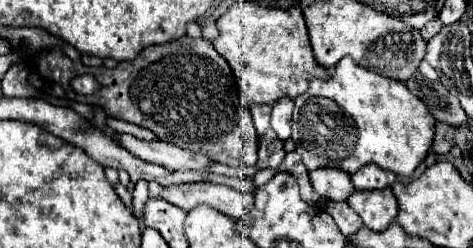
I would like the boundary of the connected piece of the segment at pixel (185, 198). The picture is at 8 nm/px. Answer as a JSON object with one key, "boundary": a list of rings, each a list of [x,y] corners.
{"boundary":[[[205,182],[163,186],[159,198],[179,206],[185,212],[193,210],[199,204],[209,204],[211,208],[235,220],[243,218],[251,210],[251,202],[253,202],[253,194],[243,194],[229,186],[205,184]]]}

